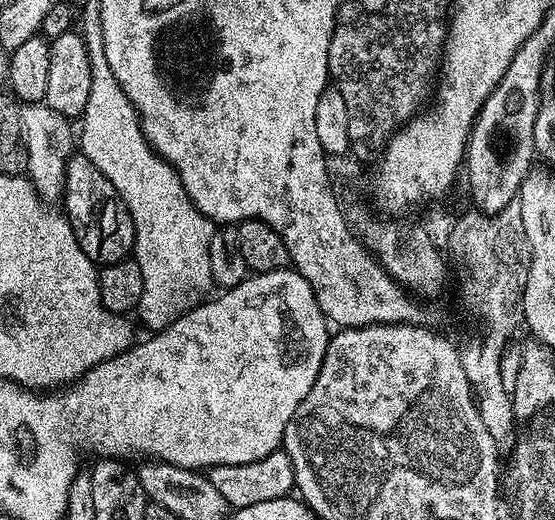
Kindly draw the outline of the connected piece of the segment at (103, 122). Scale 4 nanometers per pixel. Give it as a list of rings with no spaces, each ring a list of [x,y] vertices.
[[[99,38],[89,44],[89,57],[91,95],[87,98],[85,114],[79,120],[79,152],[95,162],[99,170],[103,170],[111,186],[115,186],[124,211],[133,219],[135,242],[132,255],[143,274],[143,294],[135,312],[136,315],[141,315],[141,320],[147,327],[153,328],[149,330],[160,330],[175,322],[189,309],[197,307],[206,295],[204,292],[214,287],[209,251],[215,224],[194,206],[177,171],[147,142],[135,106],[127,98],[127,94],[123,94],[123,86],[119,86],[119,78],[115,78],[111,65],[107,63],[105,47]]]

